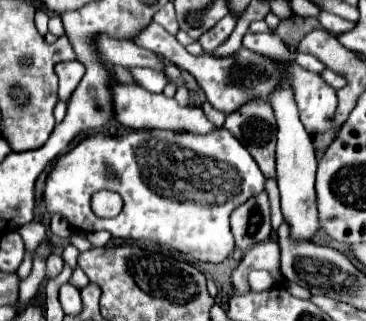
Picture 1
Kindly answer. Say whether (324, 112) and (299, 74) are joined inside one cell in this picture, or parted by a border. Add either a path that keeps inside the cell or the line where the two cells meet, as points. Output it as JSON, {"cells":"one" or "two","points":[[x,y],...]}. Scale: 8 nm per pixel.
{"cells":"one","points":[[320,112],[314,94]]}

